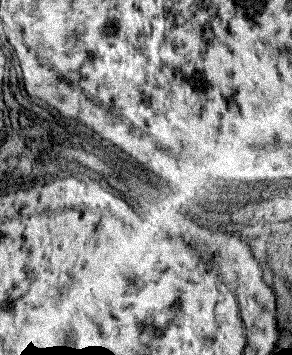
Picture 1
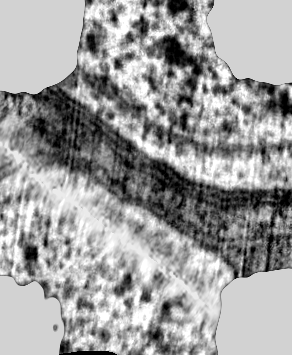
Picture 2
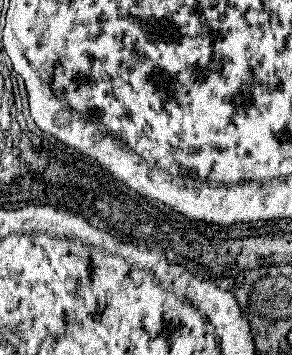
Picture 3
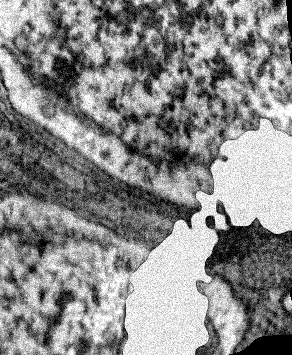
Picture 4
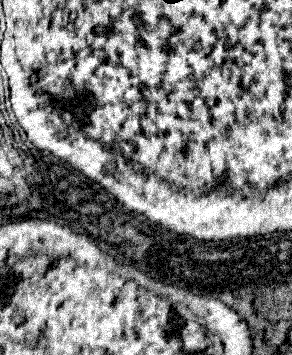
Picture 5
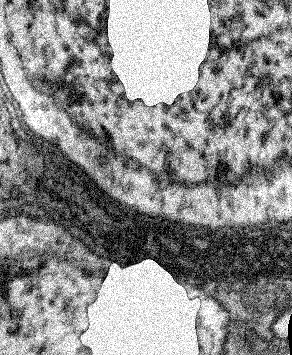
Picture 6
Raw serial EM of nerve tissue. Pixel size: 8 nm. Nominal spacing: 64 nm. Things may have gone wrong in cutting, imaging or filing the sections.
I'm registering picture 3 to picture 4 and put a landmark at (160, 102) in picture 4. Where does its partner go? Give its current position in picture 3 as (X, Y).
(173, 122)

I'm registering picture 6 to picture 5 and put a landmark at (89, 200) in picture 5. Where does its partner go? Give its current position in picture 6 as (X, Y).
(85, 195)

